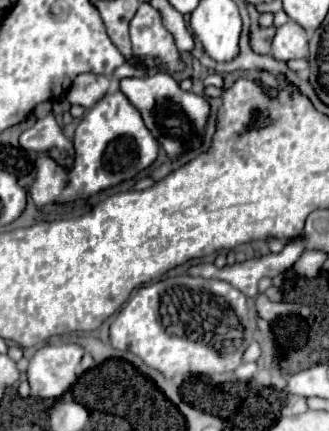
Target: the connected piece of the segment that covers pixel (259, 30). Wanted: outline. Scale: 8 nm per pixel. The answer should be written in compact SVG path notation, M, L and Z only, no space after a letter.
M256 27L250 29L250 47L254 53L258 55L268 55L271 51L272 40L276 34L276 28L271 27Z

